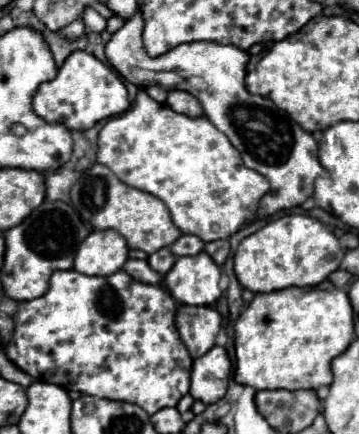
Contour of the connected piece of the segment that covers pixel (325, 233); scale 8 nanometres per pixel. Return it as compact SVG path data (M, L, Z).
M285 214L277 220L267 222L261 230L255 234L247 236L235 254L235 274L241 282L243 288L251 292L275 292L275 290L285 290L289 286L315 286L323 280L329 278L331 272L335 272L341 264L343 250L339 246L339 240L335 238L333 232L325 228L325 224L313 216L307 214Z

